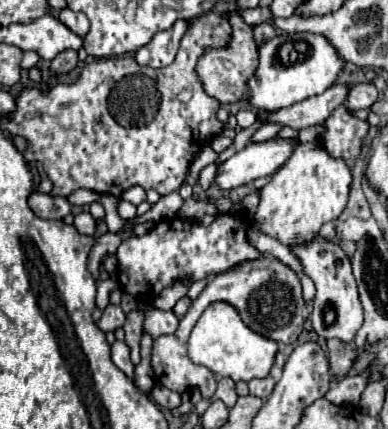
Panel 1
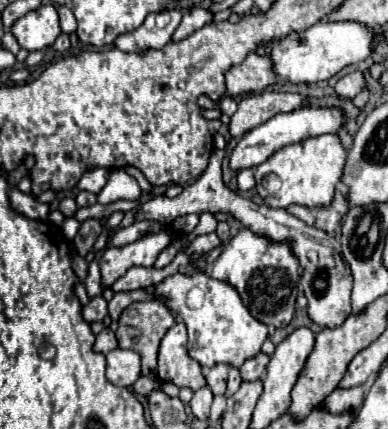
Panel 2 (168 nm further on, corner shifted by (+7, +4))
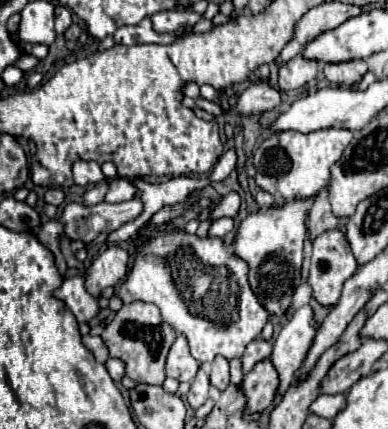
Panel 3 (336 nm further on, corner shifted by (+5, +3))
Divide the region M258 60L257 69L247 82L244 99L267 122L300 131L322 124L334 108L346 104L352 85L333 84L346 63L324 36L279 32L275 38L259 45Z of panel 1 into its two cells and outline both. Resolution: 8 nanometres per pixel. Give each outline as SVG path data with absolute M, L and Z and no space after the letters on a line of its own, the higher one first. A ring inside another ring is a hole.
M279 32L275 38L259 45L258 60L257 69L247 82L247 93L244 94L244 99L258 110L258 113L275 112L325 92L334 85L339 72L346 64L324 36L309 32Z
M335 84L327 88L325 92L315 95L303 102L297 102L287 108L280 108L275 112L260 112L259 116L267 122L274 122L289 127L293 130L303 130L310 126L317 126L327 120L334 108L346 104L350 84Z

